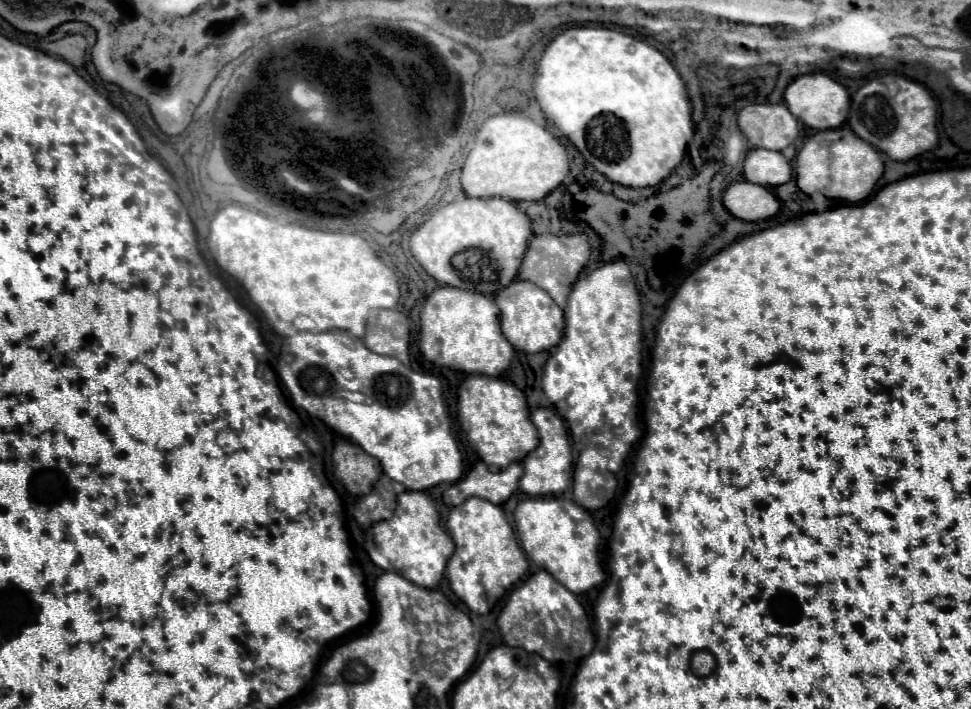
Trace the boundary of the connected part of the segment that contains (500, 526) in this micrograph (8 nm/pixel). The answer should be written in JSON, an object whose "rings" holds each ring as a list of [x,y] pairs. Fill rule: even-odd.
{"rings":[[[468,498],[464,504],[450,510],[446,526],[456,544],[456,552],[446,566],[450,588],[472,612],[488,614],[492,606],[528,572],[524,550],[518,546],[504,510],[488,500]]]}

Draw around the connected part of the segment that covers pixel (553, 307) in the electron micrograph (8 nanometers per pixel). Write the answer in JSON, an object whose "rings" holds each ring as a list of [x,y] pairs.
{"rings":[[[514,280],[510,286],[506,286],[498,296],[496,304],[502,312],[502,332],[508,338],[508,342],[522,352],[536,354],[554,348],[562,334],[564,334],[564,312],[562,308],[536,284]]]}

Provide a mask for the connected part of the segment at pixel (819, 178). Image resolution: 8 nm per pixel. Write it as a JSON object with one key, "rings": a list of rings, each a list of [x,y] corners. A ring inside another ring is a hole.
{"rings":[[[850,128],[824,130],[806,140],[802,150],[796,156],[796,178],[798,188],[804,194],[820,192],[826,198],[840,198],[848,202],[864,200],[878,178],[884,172],[880,152],[872,148],[866,140],[860,140]]]}

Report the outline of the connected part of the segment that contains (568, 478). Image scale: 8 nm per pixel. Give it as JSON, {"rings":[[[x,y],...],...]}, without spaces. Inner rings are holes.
{"rings":[[[538,408],[532,412],[532,422],[538,428],[540,444],[524,458],[524,476],[520,480],[520,490],[528,496],[562,494],[572,482],[572,450],[568,442],[568,432],[560,416],[550,408]]]}

